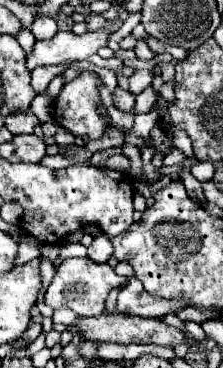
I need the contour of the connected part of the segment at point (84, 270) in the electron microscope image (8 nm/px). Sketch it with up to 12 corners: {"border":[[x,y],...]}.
{"border":[[90,258],[62,262],[46,304],[84,318],[126,278]]}

